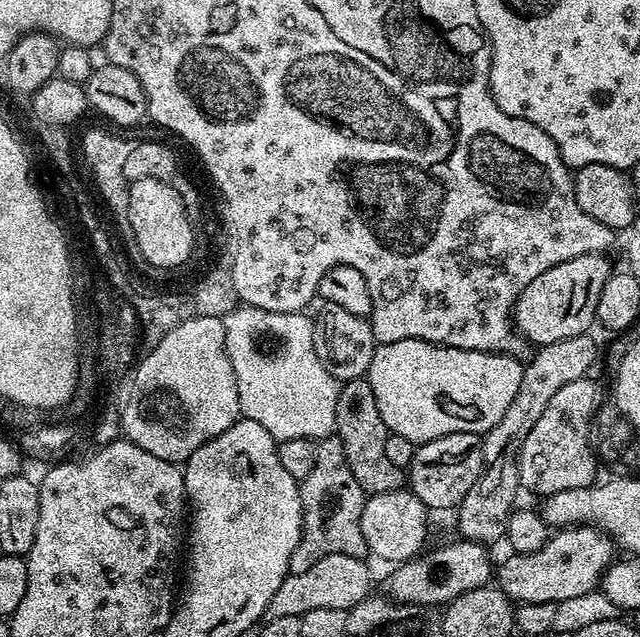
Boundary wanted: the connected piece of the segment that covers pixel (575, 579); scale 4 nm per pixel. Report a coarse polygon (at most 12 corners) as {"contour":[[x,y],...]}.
{"contour":[[599,527],[549,534],[509,554],[498,586],[516,603],[597,590],[614,561]]}

